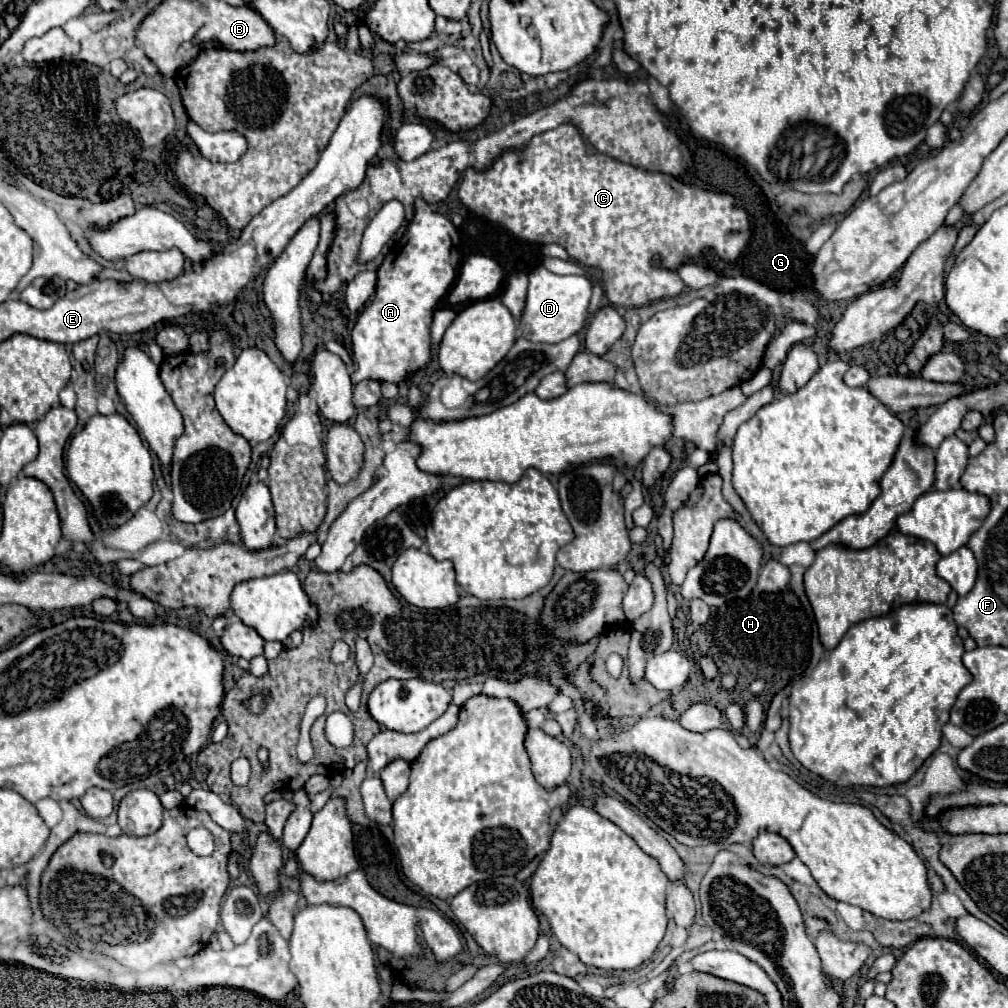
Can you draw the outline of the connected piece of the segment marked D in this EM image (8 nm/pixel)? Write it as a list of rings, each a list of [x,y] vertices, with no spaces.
[[[539,266],[529,274],[529,294],[519,328],[527,340],[557,344],[583,330],[589,320],[589,300],[591,282],[585,276],[559,276]]]

